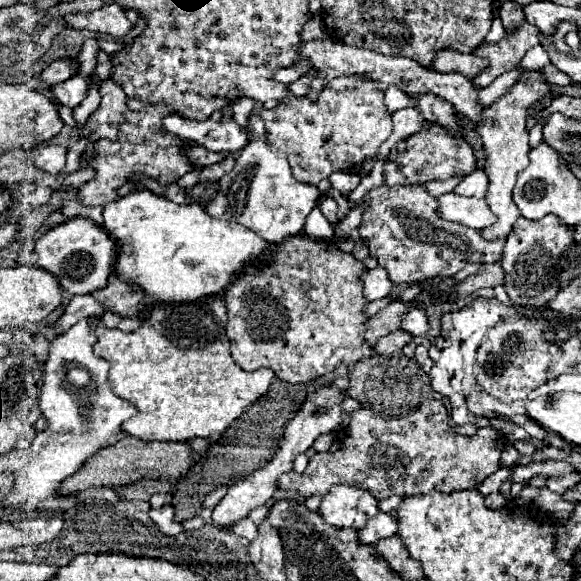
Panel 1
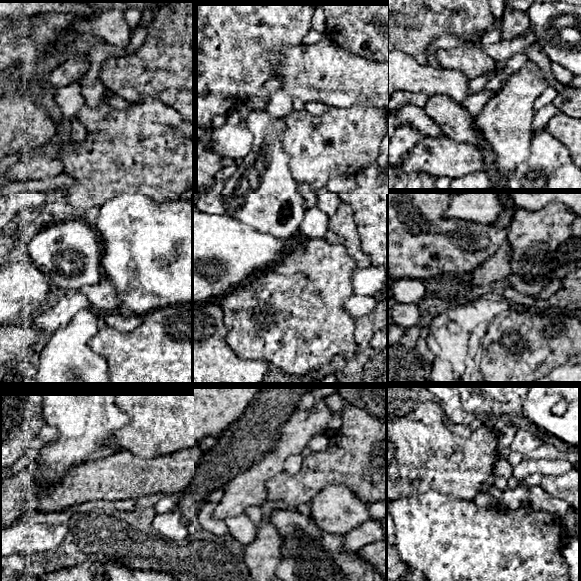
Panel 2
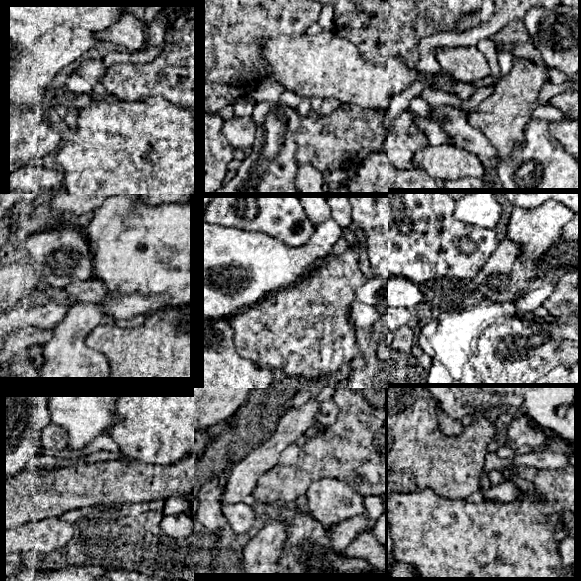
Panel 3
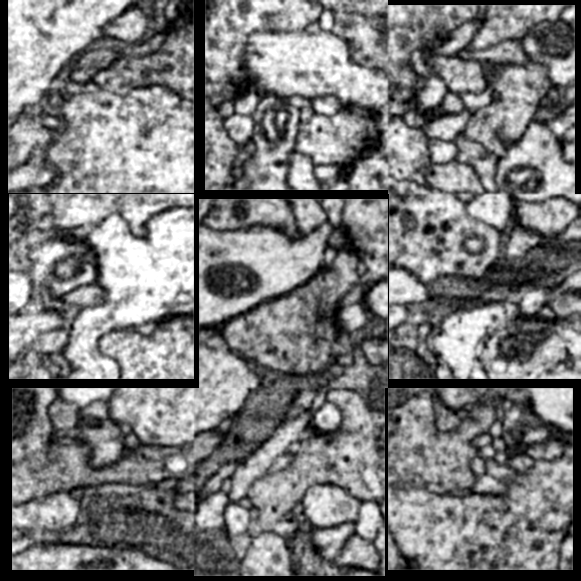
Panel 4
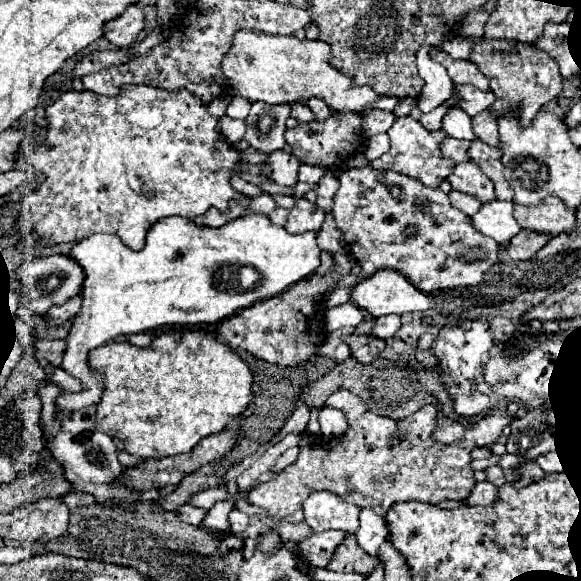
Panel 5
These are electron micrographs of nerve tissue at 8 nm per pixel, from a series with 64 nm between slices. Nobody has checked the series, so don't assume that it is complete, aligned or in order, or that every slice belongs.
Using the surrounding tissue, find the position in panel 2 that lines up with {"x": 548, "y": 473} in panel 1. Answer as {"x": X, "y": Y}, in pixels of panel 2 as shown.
{"x": 545, "y": 473}

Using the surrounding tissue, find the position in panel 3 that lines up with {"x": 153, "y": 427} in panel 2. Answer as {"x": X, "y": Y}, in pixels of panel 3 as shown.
{"x": 157, "y": 429}

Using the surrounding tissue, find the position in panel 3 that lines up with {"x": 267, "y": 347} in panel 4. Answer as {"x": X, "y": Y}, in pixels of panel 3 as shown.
{"x": 273, "y": 346}

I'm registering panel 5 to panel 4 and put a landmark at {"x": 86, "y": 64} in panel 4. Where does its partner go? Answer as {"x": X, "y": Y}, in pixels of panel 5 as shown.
{"x": 78, "y": 65}

